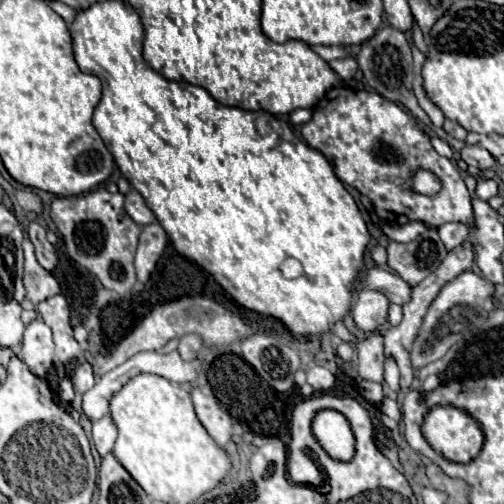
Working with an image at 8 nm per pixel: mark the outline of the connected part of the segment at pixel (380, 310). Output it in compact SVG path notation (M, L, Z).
M362 289L356 305L352 307L352 317L358 329L366 333L376 331L388 321L388 299L378 291Z

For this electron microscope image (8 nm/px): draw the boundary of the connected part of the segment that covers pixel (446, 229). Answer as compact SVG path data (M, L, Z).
M448 223L444 227L438 227L440 239L446 245L446 251L452 251L458 245L464 245L470 237L470 225L468 223Z

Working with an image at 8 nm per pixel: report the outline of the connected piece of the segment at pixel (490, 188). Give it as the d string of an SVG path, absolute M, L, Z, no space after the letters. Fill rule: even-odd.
M480 179L478 185L476 185L476 193L474 193L474 197L486 201L486 199L490 199L490 197L494 197L494 195L498 195L498 183L496 183L496 181Z

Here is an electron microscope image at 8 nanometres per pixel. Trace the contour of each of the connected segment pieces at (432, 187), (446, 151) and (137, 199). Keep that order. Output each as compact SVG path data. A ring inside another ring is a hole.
M418 169L410 177L410 187L412 187L414 193L420 193L420 195L436 195L442 189L442 183L432 171Z
M432 138L431 143L439 155L454 161L454 152L447 142L441 140L440 138Z
M130 189L130 193L126 195L124 209L126 209L126 213L132 217L132 221L138 223L138 225L150 225L150 223L156 221L154 213L146 207L142 195L140 195L136 189Z

